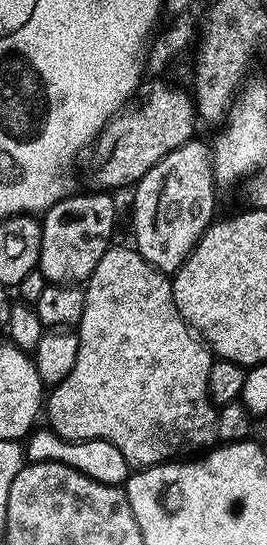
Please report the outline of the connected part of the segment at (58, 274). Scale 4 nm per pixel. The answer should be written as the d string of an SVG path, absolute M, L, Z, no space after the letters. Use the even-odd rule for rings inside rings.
M109 191L92 192L81 193L78 197L66 195L45 210L40 218L43 243L39 251L37 268L41 270L46 282L55 285L76 285L88 281L91 271L95 271L96 265L99 264L99 259L103 259L103 255L111 247L114 240L113 228L117 225L117 205L112 197L114 194Z

